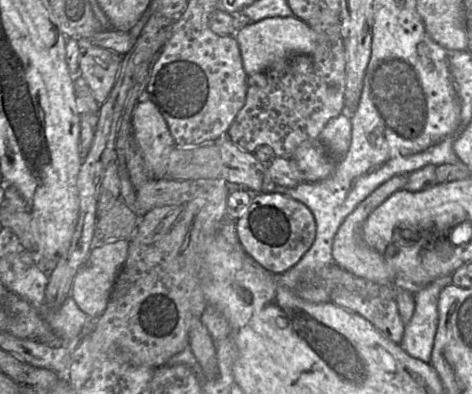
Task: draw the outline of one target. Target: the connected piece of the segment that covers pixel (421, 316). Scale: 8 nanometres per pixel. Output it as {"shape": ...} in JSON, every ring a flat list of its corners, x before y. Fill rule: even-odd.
{"shape":[[451,275,436,279,415,293,415,308,410,321,405,326,401,347,410,356,430,363,434,339,438,327,438,299,442,289,451,284]]}

